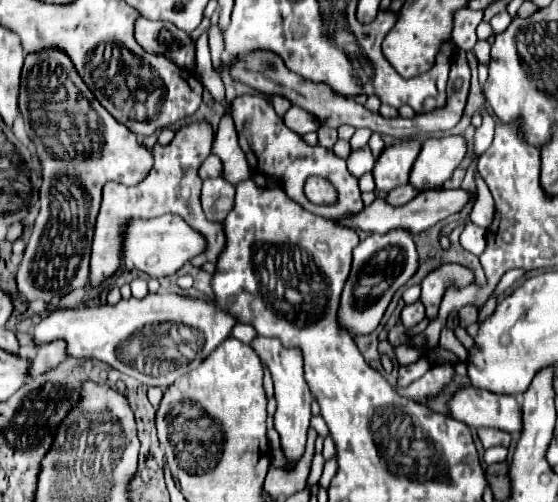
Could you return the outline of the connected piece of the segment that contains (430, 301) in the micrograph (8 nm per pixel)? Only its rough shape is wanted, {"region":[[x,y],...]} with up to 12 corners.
{"region":[[447,263],[421,287],[427,317],[435,319],[449,287],[467,287],[473,273]]}

